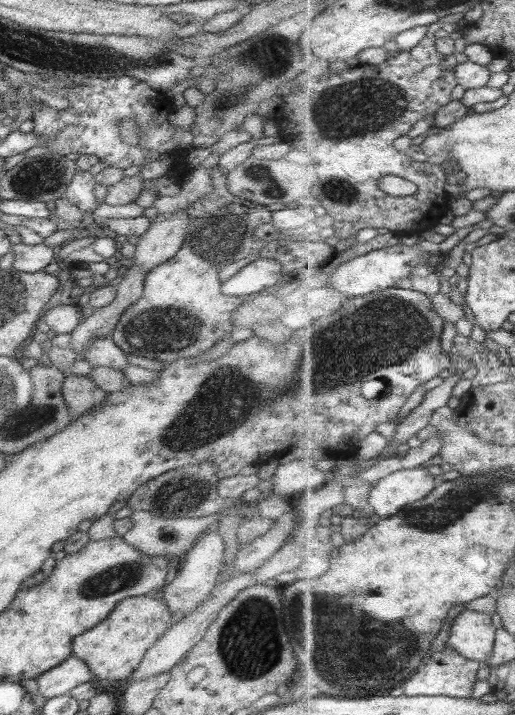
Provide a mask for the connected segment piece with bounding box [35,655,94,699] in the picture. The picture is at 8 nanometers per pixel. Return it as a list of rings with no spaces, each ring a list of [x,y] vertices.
[[[71,655],[59,666],[36,677],[40,696],[51,699],[69,694],[76,686],[94,680],[88,664]]]

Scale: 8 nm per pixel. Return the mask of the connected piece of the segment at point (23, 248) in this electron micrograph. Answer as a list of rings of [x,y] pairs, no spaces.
[[[43,242],[29,245],[14,244],[13,267],[20,272],[33,273],[44,270],[48,264],[56,260],[57,249],[46,246]]]

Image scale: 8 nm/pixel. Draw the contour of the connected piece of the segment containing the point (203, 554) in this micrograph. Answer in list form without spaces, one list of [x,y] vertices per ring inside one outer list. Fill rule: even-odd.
[[[208,531],[187,552],[187,558],[182,563],[180,571],[174,573],[167,585],[162,589],[163,600],[169,611],[183,612],[184,616],[192,612],[203,600],[209,597],[216,586],[221,569],[224,567],[224,541],[218,531]]]

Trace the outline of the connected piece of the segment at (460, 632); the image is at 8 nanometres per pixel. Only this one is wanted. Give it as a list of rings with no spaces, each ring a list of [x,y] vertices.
[[[466,610],[455,618],[448,643],[462,656],[490,667],[496,654],[497,632],[492,614]]]

